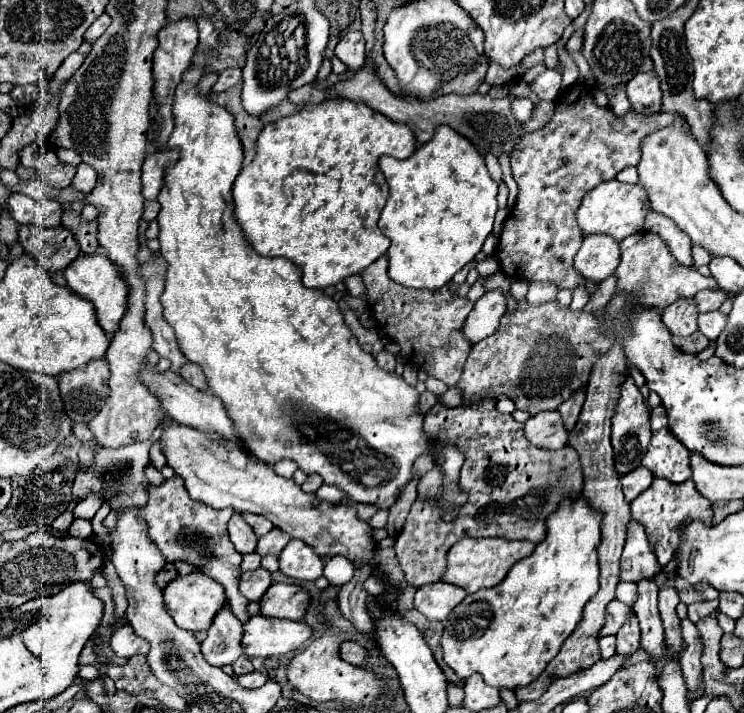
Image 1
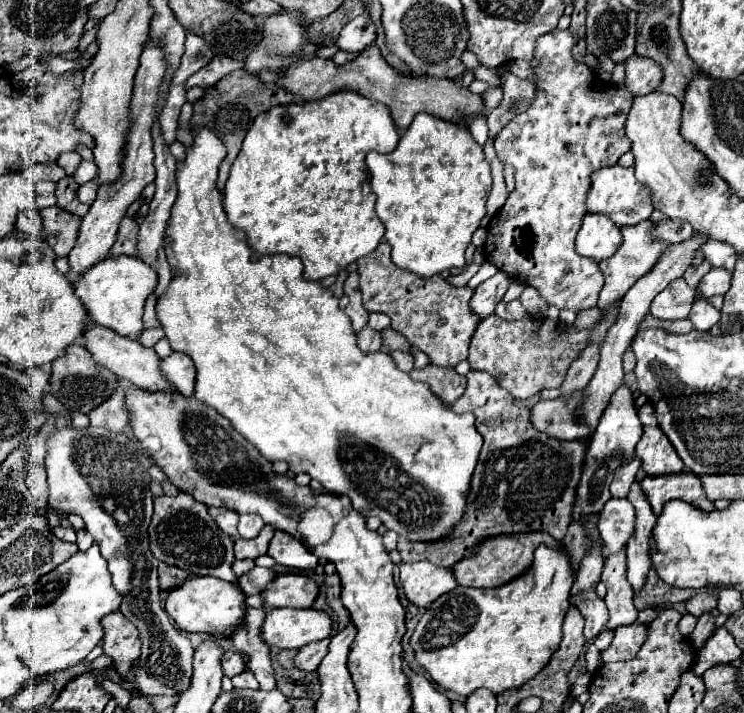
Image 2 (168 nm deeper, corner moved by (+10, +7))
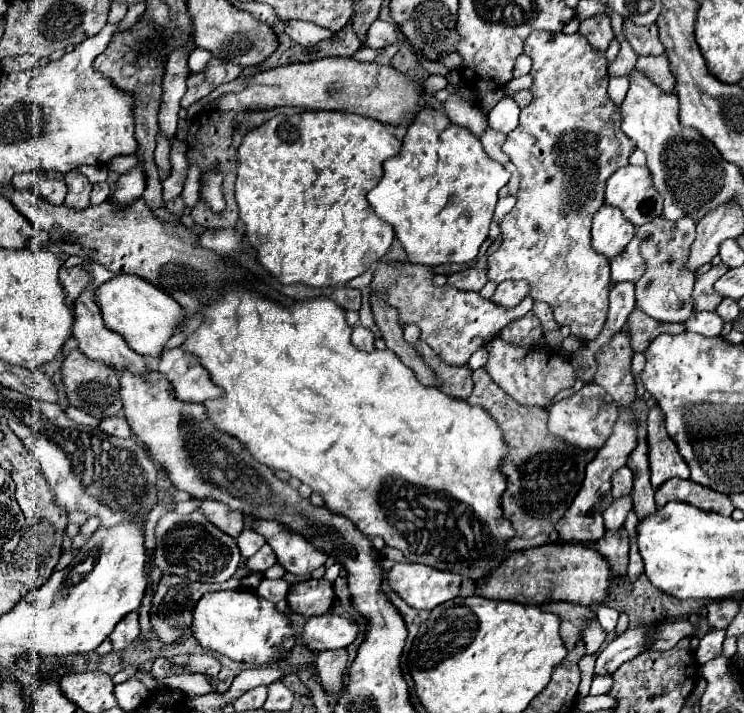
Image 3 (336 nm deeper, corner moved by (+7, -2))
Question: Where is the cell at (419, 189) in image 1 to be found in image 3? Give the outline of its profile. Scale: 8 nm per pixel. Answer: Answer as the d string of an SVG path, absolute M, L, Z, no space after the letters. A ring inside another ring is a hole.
M423 108L409 126L401 152L383 162L383 178L367 194L367 200L375 214L393 226L395 236L405 248L411 264L425 264L431 268L453 262L469 264L477 256L479 246L487 240L497 192L507 184L507 180L509 172L485 154L479 138L473 138L463 126L449 122L443 110Z

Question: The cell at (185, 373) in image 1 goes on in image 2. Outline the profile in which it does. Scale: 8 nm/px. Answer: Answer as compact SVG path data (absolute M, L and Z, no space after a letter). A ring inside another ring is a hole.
M172 353L170 357L160 361L162 375L174 385L174 389L186 397L194 393L194 381L196 381L196 369L192 359L186 353Z

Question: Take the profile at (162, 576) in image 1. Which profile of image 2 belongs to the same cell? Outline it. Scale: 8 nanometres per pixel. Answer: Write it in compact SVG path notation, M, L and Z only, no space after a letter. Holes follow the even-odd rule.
M160 563L158 575L160 575L160 589L162 589L162 591L176 589L176 587L180 587L184 581L190 579L190 573L188 573L188 571L178 569L178 567L170 567L170 565L166 565L166 563Z

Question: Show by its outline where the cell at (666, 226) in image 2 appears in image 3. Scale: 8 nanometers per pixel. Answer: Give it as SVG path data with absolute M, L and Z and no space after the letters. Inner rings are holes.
M661 216L645 226L639 226L637 236L641 238L641 256L647 264L647 272L635 284L637 306L659 322L687 322L687 318L693 314L691 290L695 274L685 270L685 258L695 238L695 222L691 218L669 222Z

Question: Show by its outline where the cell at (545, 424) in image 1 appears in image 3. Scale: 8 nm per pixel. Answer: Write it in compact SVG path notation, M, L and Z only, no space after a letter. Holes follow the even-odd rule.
M585 384L579 392L575 392L573 396L555 402L549 408L549 422L547 428L553 436L565 440L567 444L573 444L581 450L599 450L605 440L611 434L611 426L617 420L617 404L613 402L613 398L609 398L609 394L605 390L601 390L601 386L597 384Z

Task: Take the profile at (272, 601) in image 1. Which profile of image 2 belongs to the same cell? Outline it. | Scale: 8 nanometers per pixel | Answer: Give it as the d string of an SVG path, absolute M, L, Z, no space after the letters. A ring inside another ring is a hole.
M290 573L290 575L278 575L268 587L262 591L262 599L266 607L312 607L312 603L318 597L318 583L306 575Z

